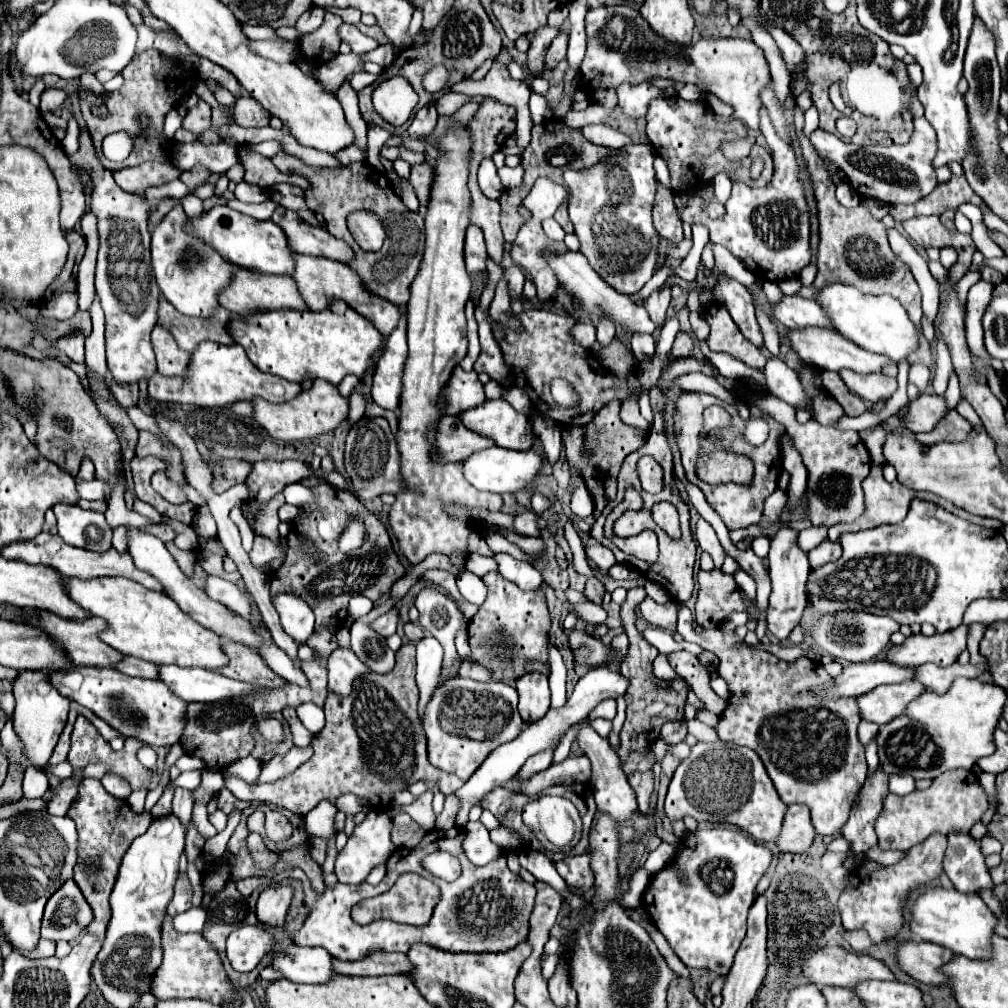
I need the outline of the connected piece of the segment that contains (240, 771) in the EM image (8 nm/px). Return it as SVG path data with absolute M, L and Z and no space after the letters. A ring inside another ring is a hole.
M246 757L246 759L234 761L234 763L224 771L224 775L238 775L238 777L242 777L244 781L248 781L250 785L256 785L256 783L258 783L258 777L260 777L260 769L262 769L262 763L260 763L258 759Z

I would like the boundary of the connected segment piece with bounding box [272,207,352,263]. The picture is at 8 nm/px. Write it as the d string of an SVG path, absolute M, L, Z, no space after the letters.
M278 207L272 215L272 221L278 227L282 227L292 251L296 253L328 257L342 263L348 263L352 259L352 249L344 241L334 239L322 227L308 225L294 211L288 211L286 207Z

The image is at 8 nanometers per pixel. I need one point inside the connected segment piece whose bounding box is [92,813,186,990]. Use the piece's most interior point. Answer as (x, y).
(149, 869)

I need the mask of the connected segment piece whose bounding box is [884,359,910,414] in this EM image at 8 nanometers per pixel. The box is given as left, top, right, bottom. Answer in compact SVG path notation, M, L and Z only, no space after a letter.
M906 359L898 361L898 388L892 397L886 402L885 411L889 414L895 414L909 403L907 396L908 371L910 371L910 363Z

